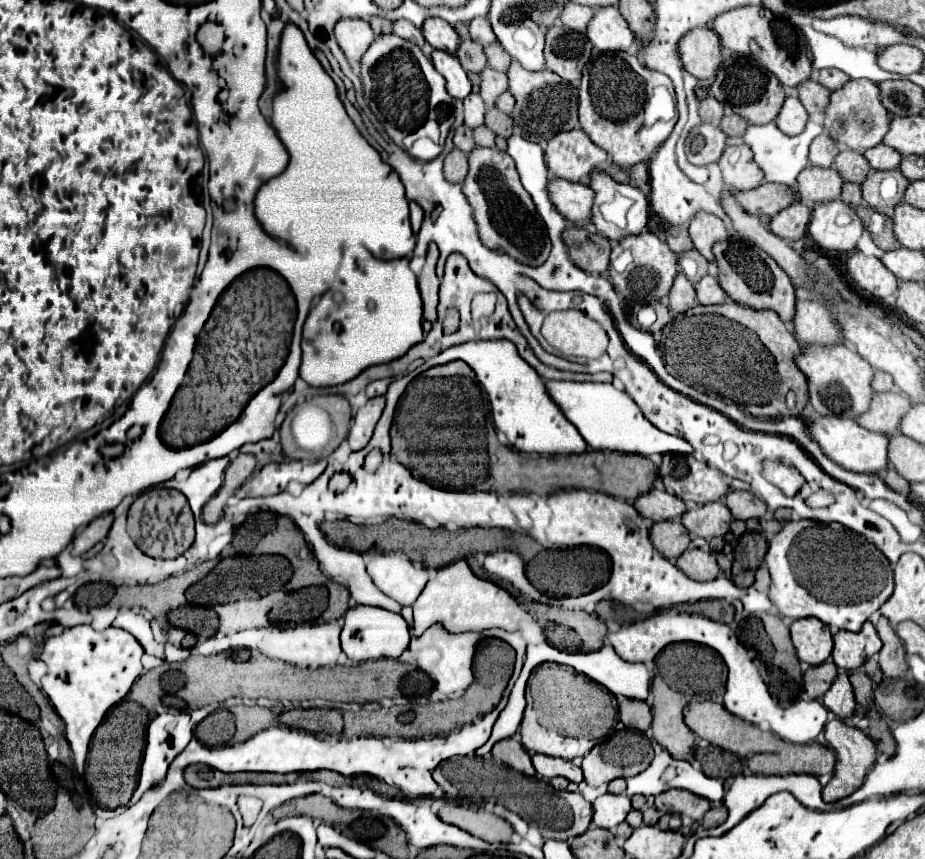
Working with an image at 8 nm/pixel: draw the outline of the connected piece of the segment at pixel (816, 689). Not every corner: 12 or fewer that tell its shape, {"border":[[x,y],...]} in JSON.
{"border":[[832,661],[808,667],[804,689],[810,699],[820,699],[838,675]]}

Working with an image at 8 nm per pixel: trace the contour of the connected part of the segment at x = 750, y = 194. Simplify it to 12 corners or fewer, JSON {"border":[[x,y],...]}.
{"border":[[764,183],[736,191],[750,215],[780,213],[792,205],[788,185]]}

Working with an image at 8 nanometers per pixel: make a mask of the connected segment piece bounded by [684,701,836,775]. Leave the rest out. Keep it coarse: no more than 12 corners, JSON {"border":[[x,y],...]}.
{"border":[[692,701],[684,721],[708,743],[750,761],[754,773],[824,775],[836,753],[800,747]]}

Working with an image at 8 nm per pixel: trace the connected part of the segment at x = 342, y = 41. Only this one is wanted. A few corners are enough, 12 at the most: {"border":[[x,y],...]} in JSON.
{"border":[[342,19],[334,33],[352,65],[376,41],[364,19]]}

